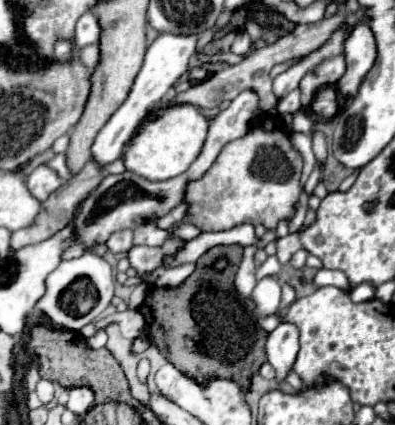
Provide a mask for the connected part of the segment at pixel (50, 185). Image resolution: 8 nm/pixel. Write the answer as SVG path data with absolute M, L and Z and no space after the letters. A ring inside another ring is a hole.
M48 165L36 167L36 169L28 175L28 179L26 179L28 191L30 191L38 201L48 199L48 195L54 193L60 185L62 185L62 179L60 179L58 173L56 173L52 167L48 167Z

